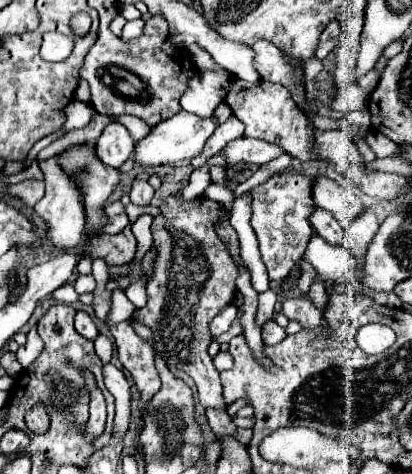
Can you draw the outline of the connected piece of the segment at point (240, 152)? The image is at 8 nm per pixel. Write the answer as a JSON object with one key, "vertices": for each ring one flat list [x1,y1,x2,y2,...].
{"vertices":[[236,138,232,140,224,150,222,150,228,158,228,164,234,166,238,162,248,162,248,164,266,164,282,154,286,154,280,146,264,142,264,140,254,140,254,138]]}

